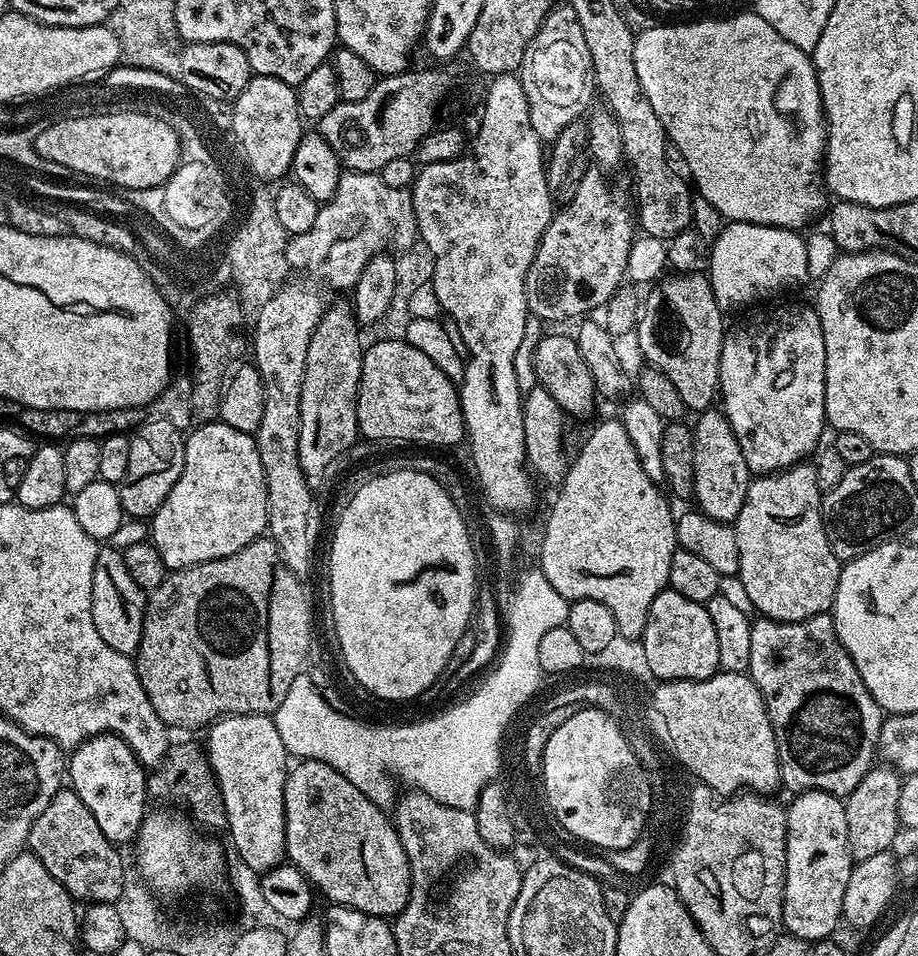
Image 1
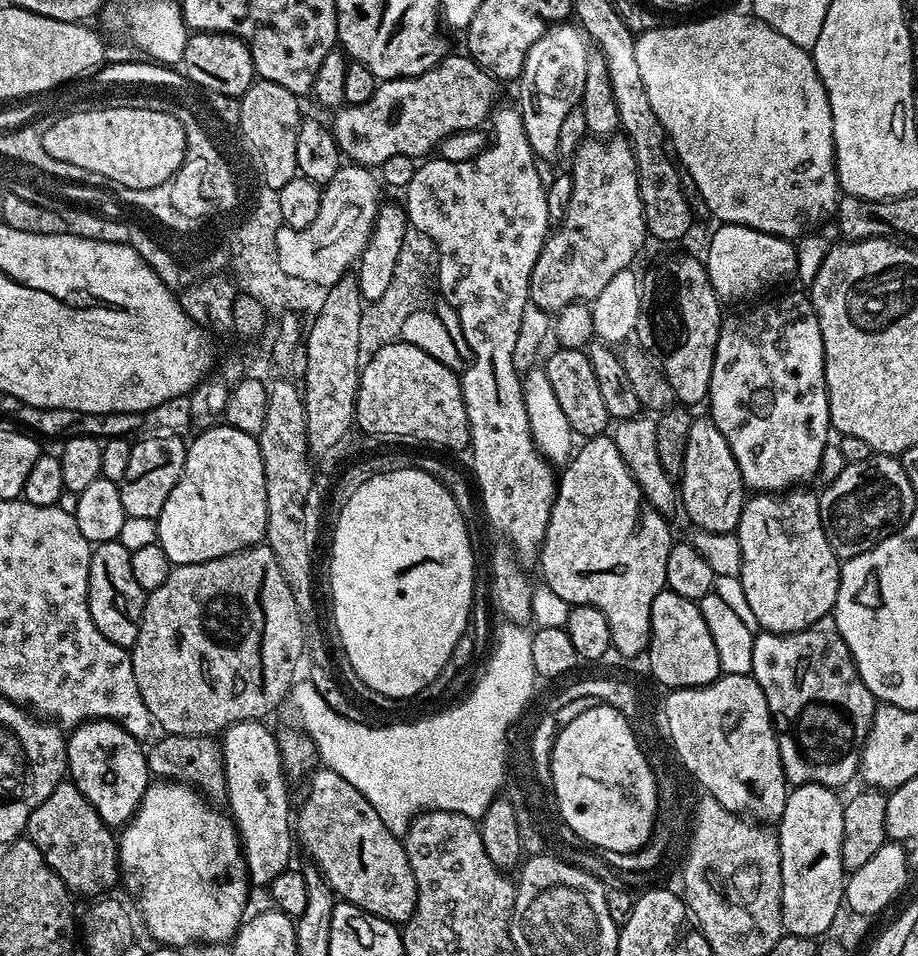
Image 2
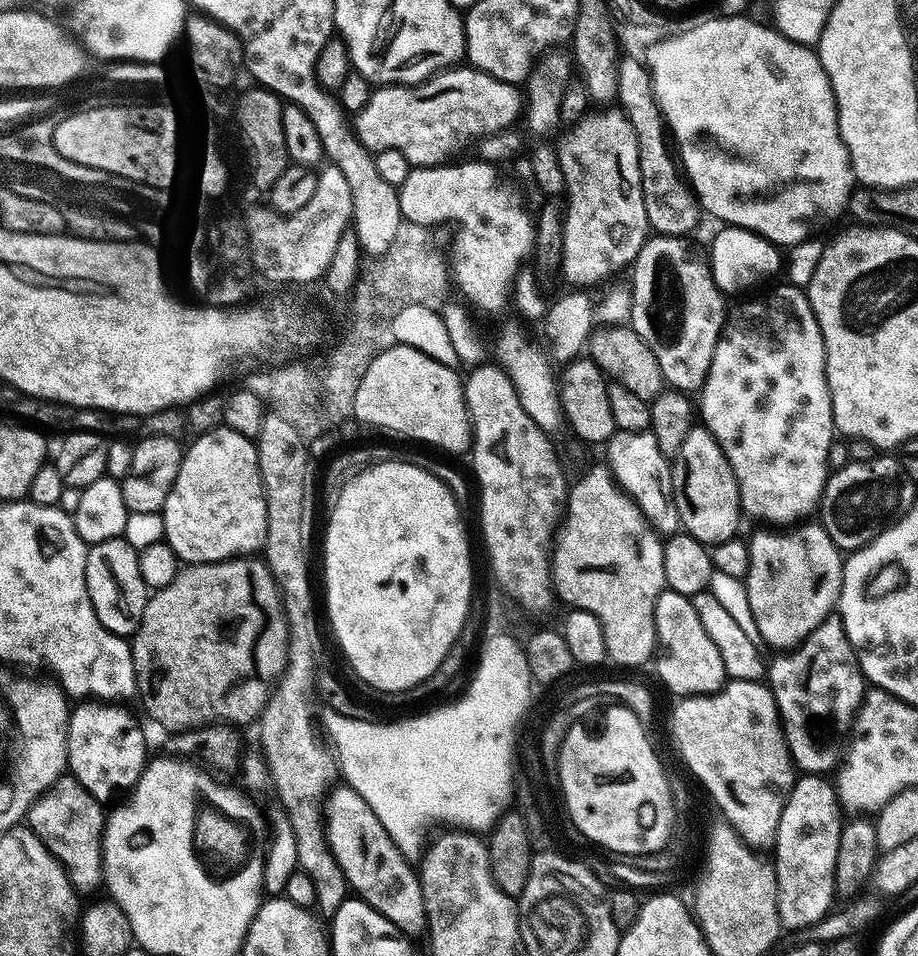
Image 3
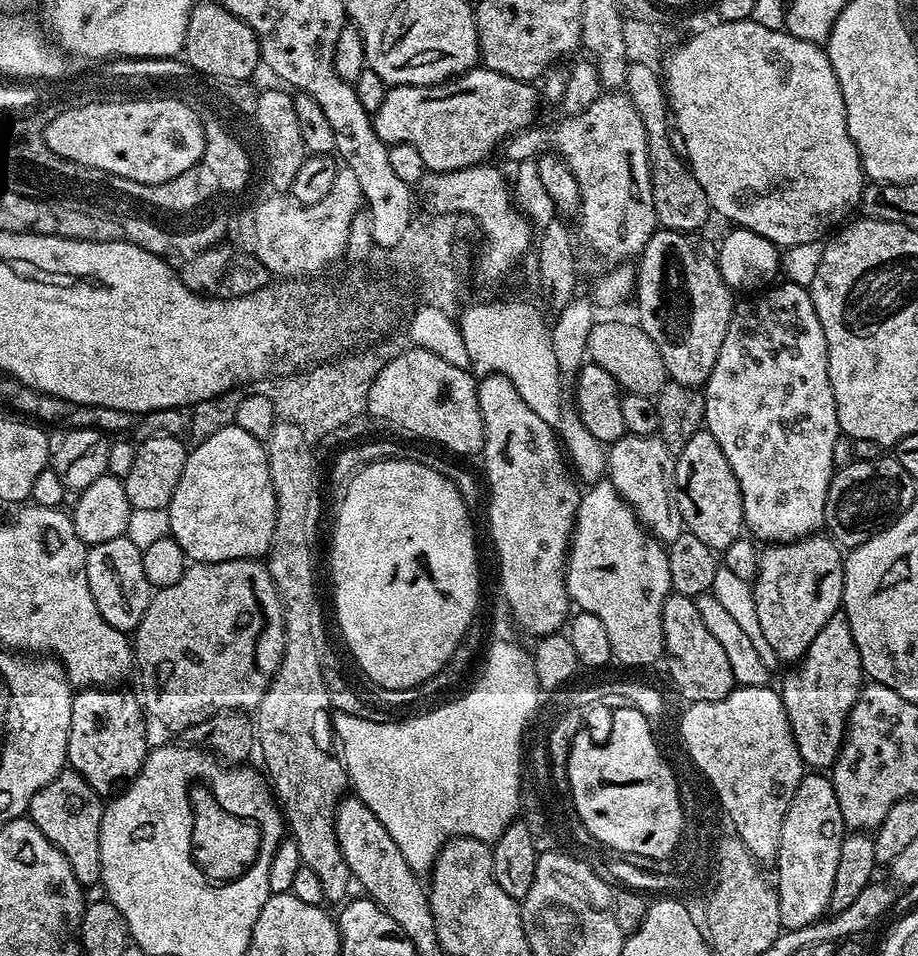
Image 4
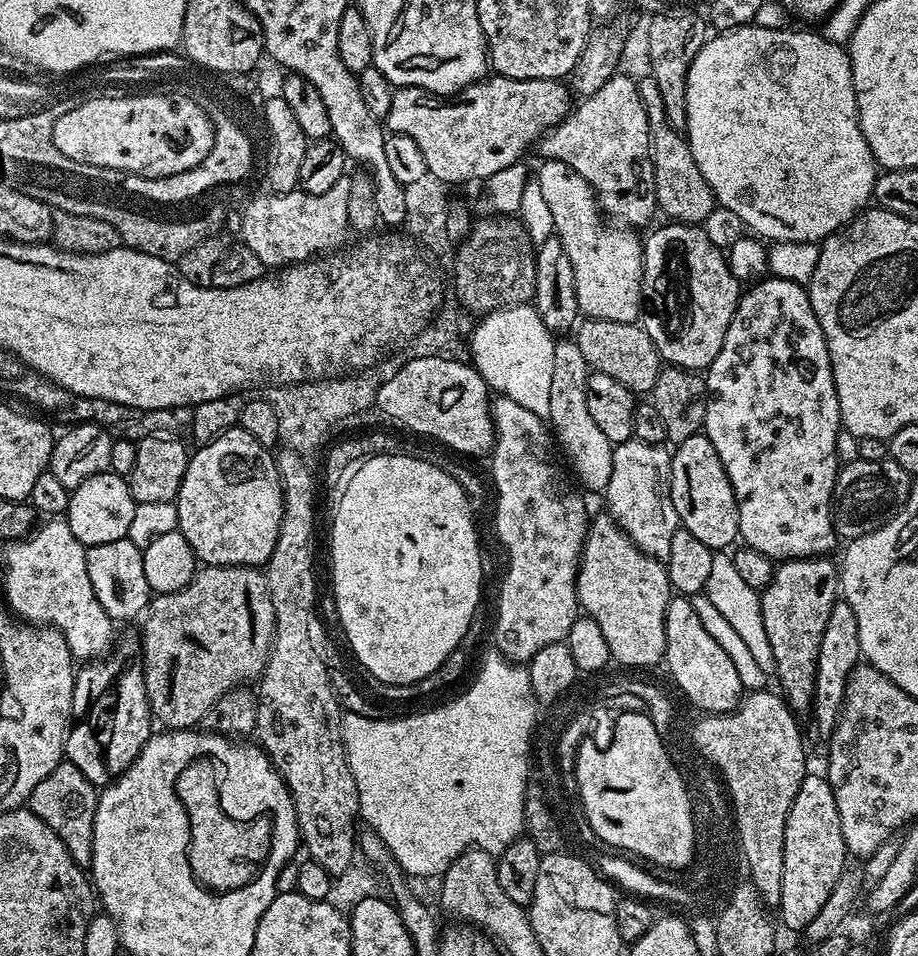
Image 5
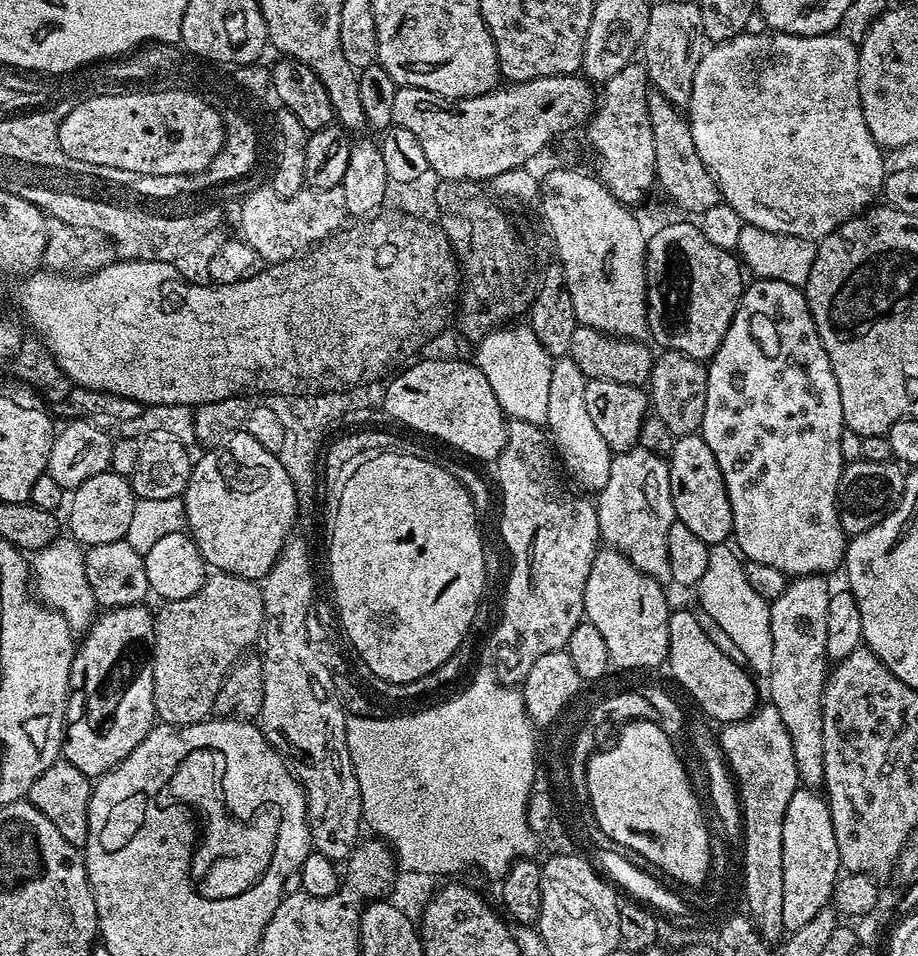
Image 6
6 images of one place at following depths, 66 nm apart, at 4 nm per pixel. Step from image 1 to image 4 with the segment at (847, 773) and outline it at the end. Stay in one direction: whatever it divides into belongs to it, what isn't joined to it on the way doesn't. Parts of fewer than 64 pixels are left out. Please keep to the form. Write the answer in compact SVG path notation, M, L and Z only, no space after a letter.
M841 610L833 614L830 622L818 630L818 638L810 642L810 650L806 650L804 657L793 668L796 669L785 678L784 685L779 685L778 691L784 701L798 754L809 769L831 769L844 744L848 715L866 680L846 613Z

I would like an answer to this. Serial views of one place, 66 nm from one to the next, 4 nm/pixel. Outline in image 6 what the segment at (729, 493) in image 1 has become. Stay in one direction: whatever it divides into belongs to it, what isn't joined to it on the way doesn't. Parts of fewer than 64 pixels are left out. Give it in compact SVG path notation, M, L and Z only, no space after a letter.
M698 434L678 436L667 462L670 498L674 502L677 521L710 546L725 543L732 536L732 511L718 458L714 458L714 450L710 450L710 446L706 446Z

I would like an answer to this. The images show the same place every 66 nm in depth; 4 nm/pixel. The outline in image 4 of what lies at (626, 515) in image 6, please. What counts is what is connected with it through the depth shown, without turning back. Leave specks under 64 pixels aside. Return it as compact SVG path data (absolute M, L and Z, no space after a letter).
M625 434L607 449L607 479L628 503L636 519L661 544L667 546L686 529L676 501L676 461L673 449L667 448L659 435Z

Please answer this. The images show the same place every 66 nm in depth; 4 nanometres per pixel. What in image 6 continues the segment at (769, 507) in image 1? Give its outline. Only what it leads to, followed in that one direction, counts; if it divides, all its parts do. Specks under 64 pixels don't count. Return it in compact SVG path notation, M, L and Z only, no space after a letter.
M823 575L797 576L789 579L788 588L770 604L770 634L774 662L770 662L770 674L766 677L768 684L767 699L782 714L790 742L794 742L794 758L798 762L800 783L805 788L819 789L824 783L824 751L822 750L822 702L824 701L824 684L828 681L830 661L826 650L826 609L830 607L832 592Z

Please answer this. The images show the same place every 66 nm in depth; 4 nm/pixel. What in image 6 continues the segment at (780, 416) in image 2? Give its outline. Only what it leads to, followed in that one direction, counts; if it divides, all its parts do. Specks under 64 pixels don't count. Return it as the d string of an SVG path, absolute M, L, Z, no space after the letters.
M753 279L740 296L740 305L718 346L718 350L707 361L708 385L706 386L706 414L702 414L702 426L698 435L714 450L718 466L722 470L724 485L730 498L732 511L732 536L739 555L748 562L762 562L762 566L774 566L789 578L829 574L843 565L846 551L846 533L840 527L840 511L836 509L836 491L840 476L846 467L842 458L840 439L844 433L842 398L838 394L838 382L830 366L830 358L820 341L814 318L808 309L808 300L797 285L777 280Z

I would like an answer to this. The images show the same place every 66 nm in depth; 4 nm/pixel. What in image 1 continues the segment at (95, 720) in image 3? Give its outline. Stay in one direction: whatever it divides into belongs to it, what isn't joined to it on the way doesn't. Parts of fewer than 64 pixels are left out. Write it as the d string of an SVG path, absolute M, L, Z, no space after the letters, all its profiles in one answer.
M98 735L82 741L67 761L66 780L78 798L86 802L90 814L94 814L98 827L111 844L125 846L135 841L146 815L144 803L150 800L148 776L146 768L122 737Z

